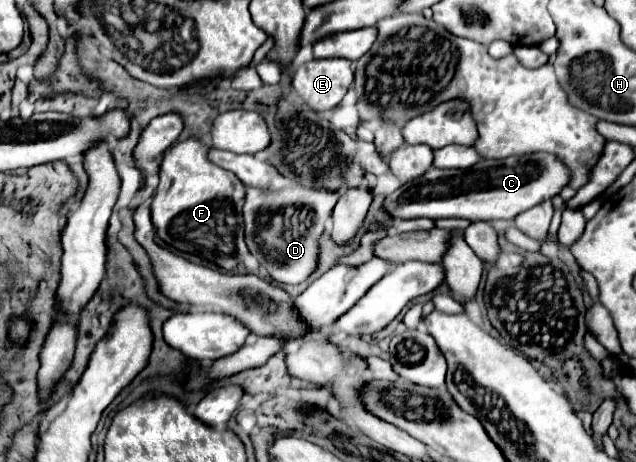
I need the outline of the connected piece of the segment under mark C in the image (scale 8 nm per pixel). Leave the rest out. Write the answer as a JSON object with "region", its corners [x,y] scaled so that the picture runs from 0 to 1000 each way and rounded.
{"region":[[[840,329],[786,346],[755,346],[736,368],[673,368],[660,390],[629,403],[604,433],[623,472],[736,472],[748,476],[808,476],[830,450],[858,437],[884,416],[896,394],[896,364],[871,333]]]}

